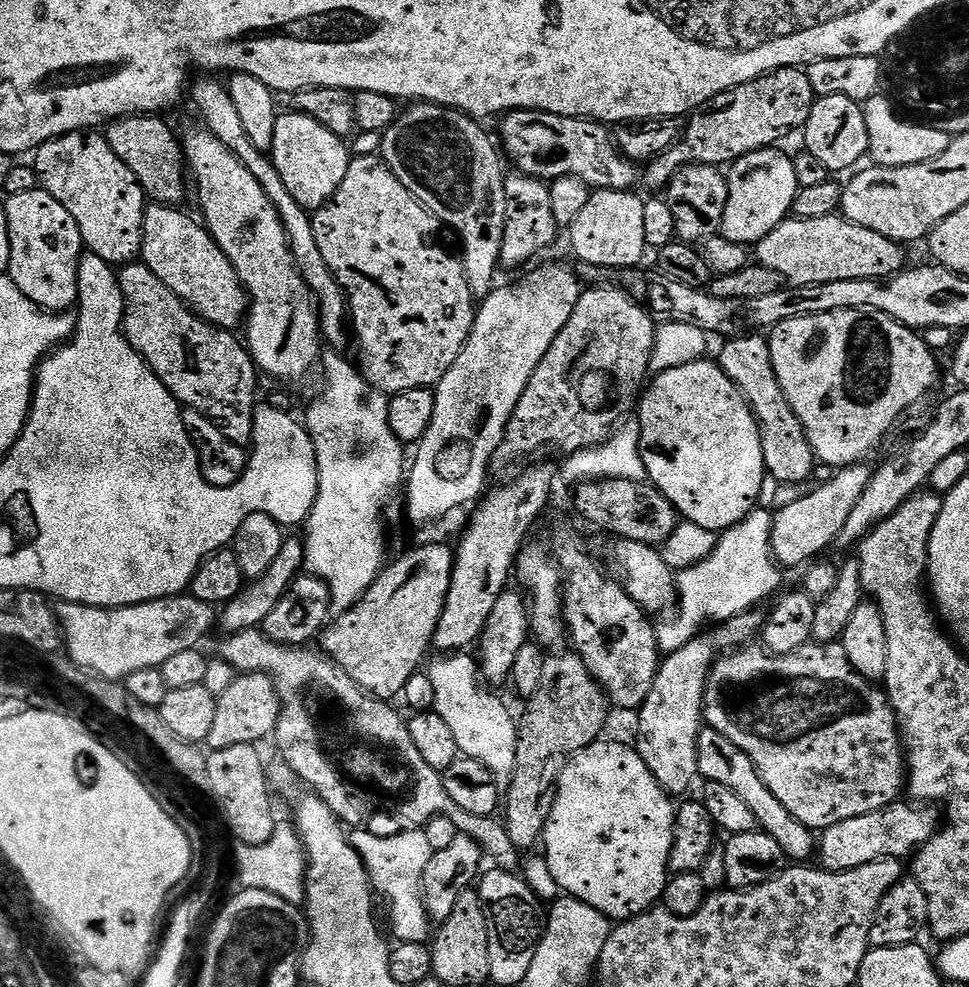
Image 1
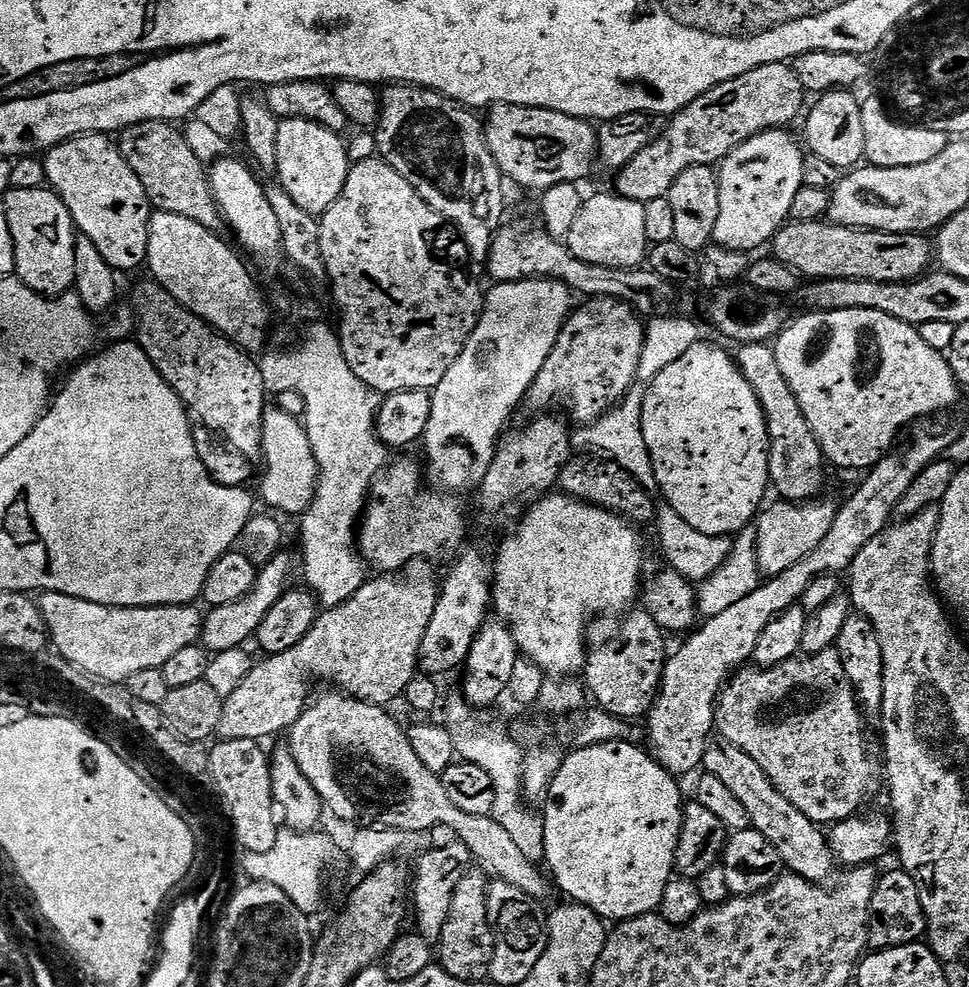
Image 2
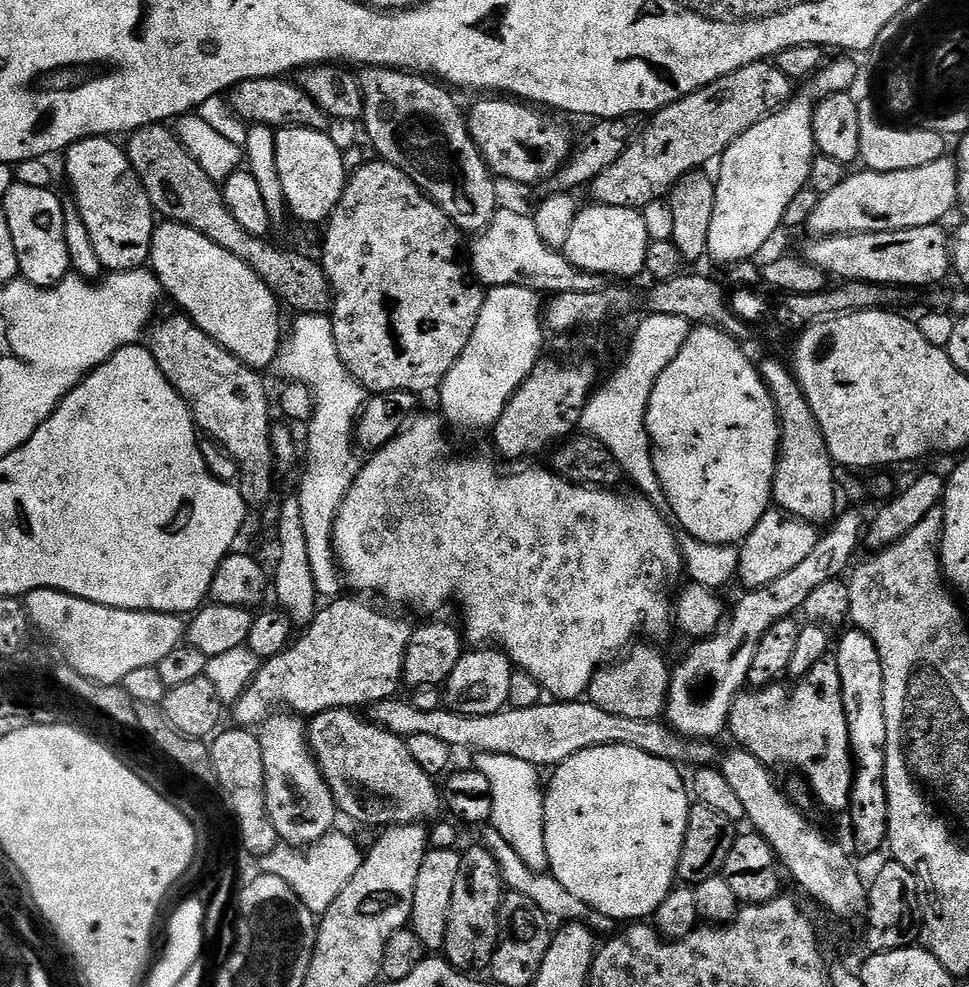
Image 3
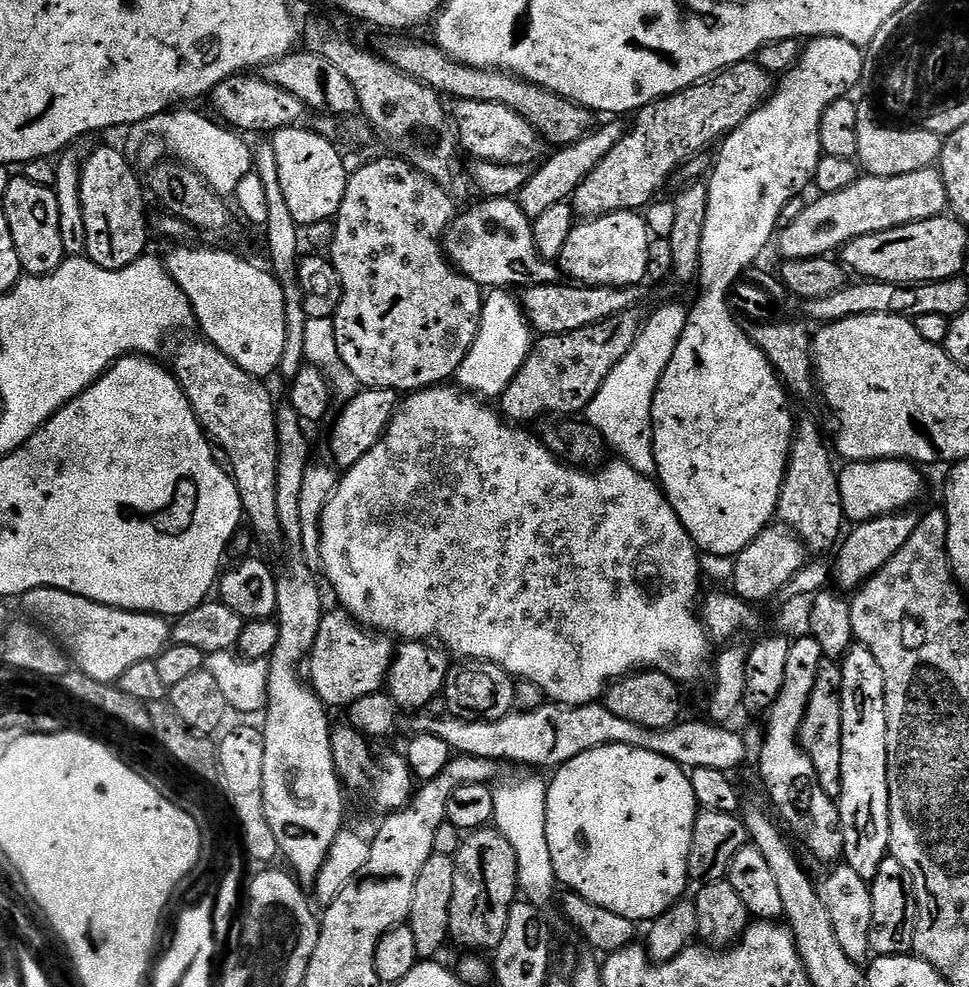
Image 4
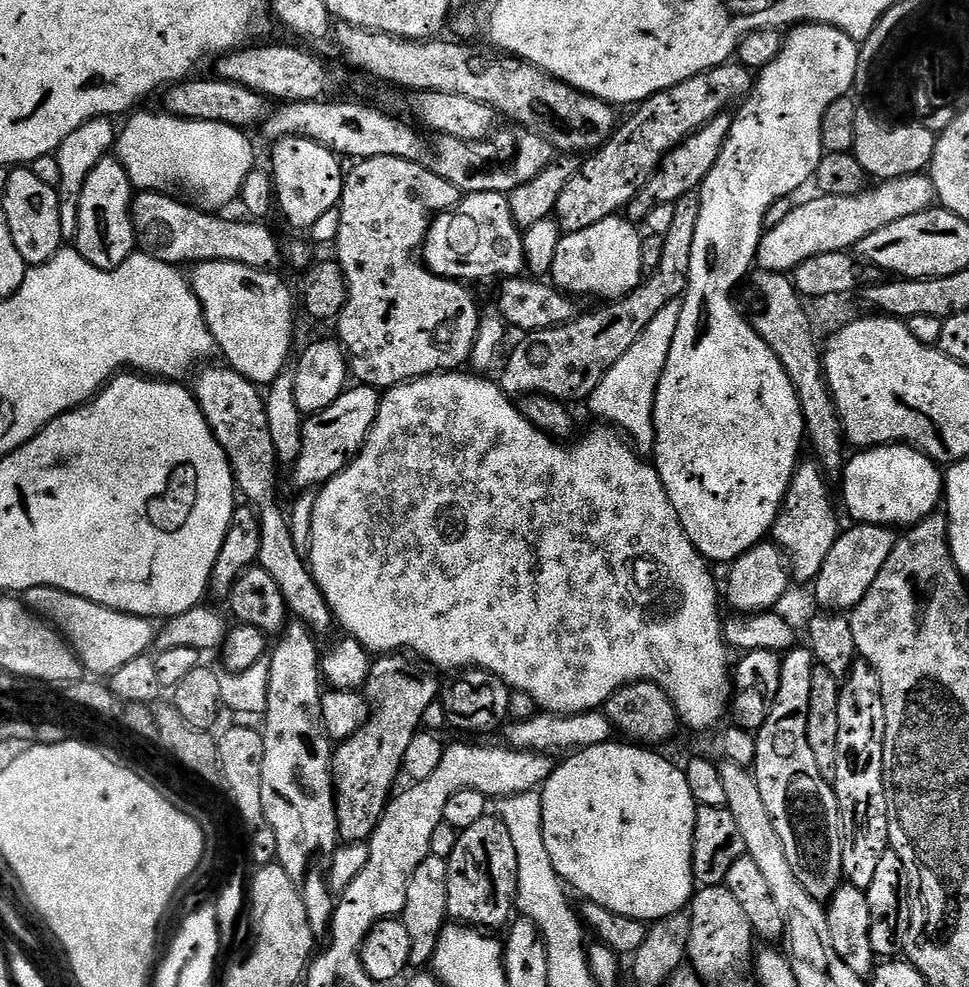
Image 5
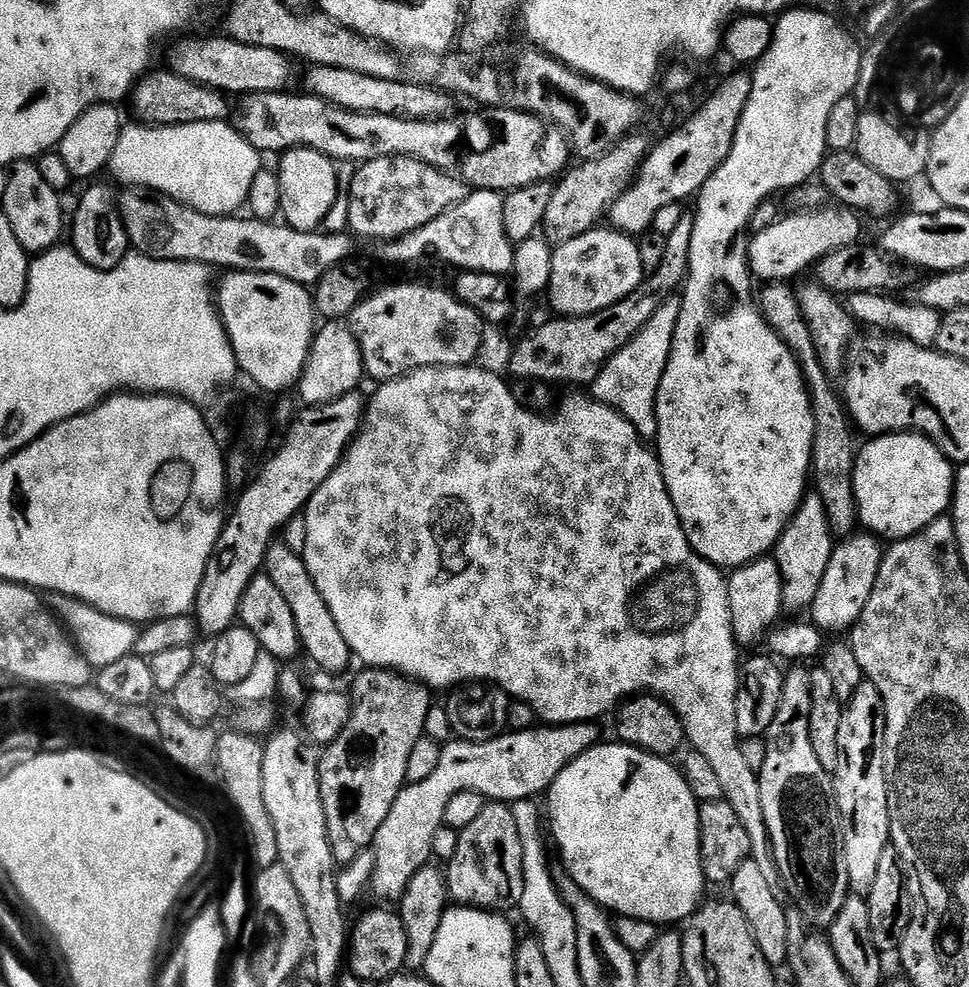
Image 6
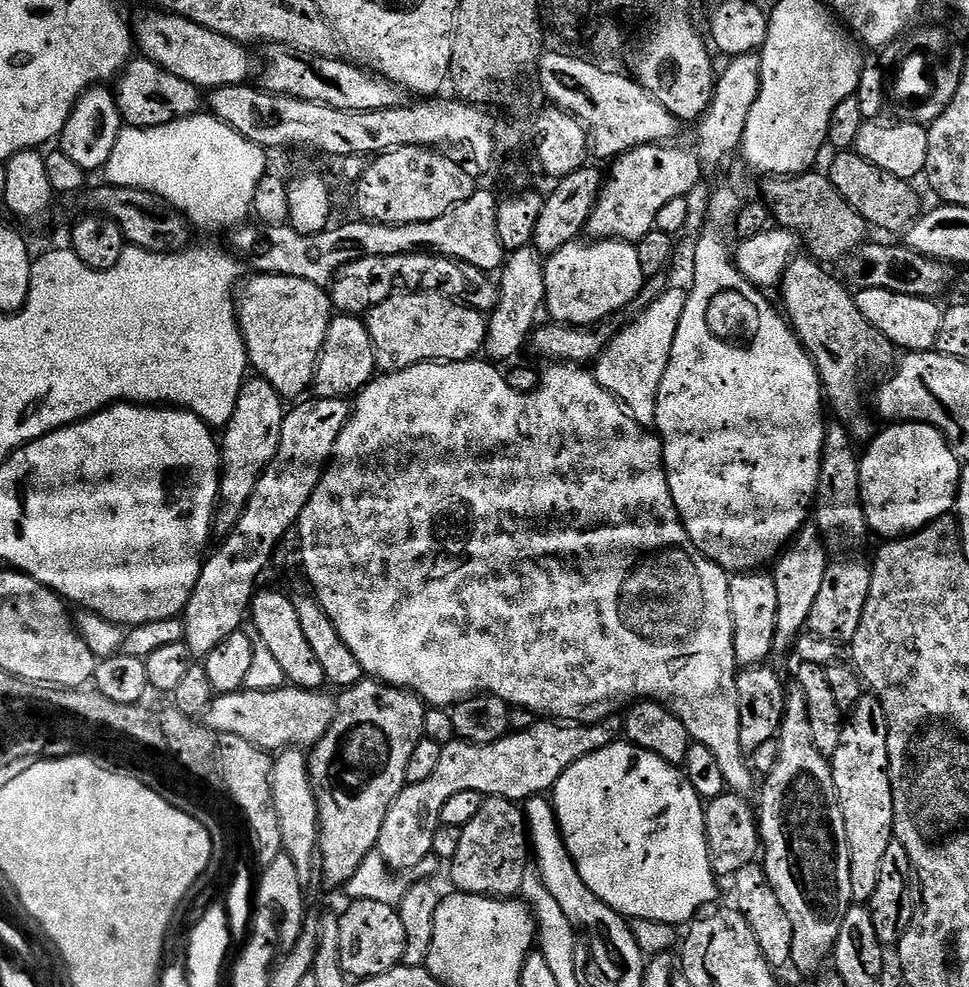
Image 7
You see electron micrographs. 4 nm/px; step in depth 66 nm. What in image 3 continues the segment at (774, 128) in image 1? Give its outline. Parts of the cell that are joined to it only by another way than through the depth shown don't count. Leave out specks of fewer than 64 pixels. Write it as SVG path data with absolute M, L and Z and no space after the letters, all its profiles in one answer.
M759 60L750 66L742 66L730 74L726 74L722 78L718 78L714 82L710 82L706 85L706 87L699 88L698 91L694 94L690 94L689 96L683 96L683 98L681 98L678 102L674 102L670 106L661 108L659 112L655 113L655 115L649 119L652 121L650 121L645 128L642 128L639 135L633 139L630 147L622 154L622 158L618 158L618 162L614 162L614 166L606 166L606 170L602 170L602 174L598 174L598 178L594 178L592 180L590 185L590 193L592 192L591 199L602 206L626 206L627 208L634 208L637 210L644 209L646 205L650 202L654 202L655 200L665 199L668 193L671 192L672 187L676 185L687 172L694 172L703 169L705 166L708 166L704 164L710 163L711 160L712 163L719 161L720 157L724 155L724 151L728 149L728 147L732 145L739 136L746 134L746 130L750 130L750 126L754 126L757 122L763 120L764 117L769 116L771 112L775 112L777 108L787 104L794 95L794 89L792 88L794 88L794 81L786 74L782 74L782 70L777 68L775 63L769 62L768 60Z

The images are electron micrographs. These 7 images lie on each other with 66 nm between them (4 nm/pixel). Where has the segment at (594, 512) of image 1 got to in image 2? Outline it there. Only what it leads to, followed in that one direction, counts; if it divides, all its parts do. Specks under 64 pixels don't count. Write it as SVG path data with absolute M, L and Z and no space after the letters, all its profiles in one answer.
M580 454L569 460L568 465L560 471L559 487L563 495L584 500L587 504L597 504L607 512L615 512L633 525L651 525L655 521L658 504L657 501L652 501L653 493L643 488L626 470L622 470L622 466L599 455Z

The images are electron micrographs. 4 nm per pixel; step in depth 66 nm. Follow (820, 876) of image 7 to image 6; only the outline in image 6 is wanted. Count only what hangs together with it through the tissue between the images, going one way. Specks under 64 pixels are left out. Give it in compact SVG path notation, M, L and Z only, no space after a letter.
M789 667L784 673L778 714L774 714L774 722L770 722L763 735L765 762L758 775L762 814L770 834L772 856L780 871L779 883L788 887L801 914L816 927L813 929L828 930L850 893L844 839L840 833L840 811L836 805L836 791L832 788L833 777L824 769L822 762L818 762L818 754L814 754L814 746L810 742L811 709L812 678L809 669Z

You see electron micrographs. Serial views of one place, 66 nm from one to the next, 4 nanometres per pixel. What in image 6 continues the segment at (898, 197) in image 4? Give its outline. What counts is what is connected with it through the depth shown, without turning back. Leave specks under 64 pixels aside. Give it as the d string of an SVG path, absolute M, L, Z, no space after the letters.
M820 206L815 210L800 210L793 216L786 215L779 218L772 225L766 227L761 233L755 234L748 242L748 271L760 282L792 282L795 276L800 276L804 271L811 269L822 257L843 248L853 247L860 236L861 217L855 211L843 206Z

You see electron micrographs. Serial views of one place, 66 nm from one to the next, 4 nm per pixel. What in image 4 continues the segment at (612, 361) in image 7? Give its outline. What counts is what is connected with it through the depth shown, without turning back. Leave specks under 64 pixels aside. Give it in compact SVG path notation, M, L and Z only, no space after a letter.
M664 304L649 320L647 317L634 346L630 346L626 358L606 374L606 382L602 382L598 394L594 394L586 413L588 424L602 434L605 445L611 451L613 448L619 459L634 466L640 476L656 476L652 429L654 394L662 382L662 374L666 374L666 366L670 366L670 358L674 358L674 350L678 350L688 313L689 309L680 304Z

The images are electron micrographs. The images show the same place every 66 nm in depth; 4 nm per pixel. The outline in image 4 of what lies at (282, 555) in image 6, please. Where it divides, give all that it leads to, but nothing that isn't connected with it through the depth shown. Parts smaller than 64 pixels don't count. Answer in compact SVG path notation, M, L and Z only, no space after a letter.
M203 338L192 340L177 350L174 375L205 433L214 441L222 456L224 451L223 459L230 469L232 480L238 486L244 514L247 523L252 523L251 531L255 539L259 543L261 540L264 544L279 545L282 537L278 520L278 426L276 425L278 404L277 401L272 401L272 392L264 385L267 383L259 376L246 374L242 366L230 362L230 358L222 354L222 350L218 350Z

